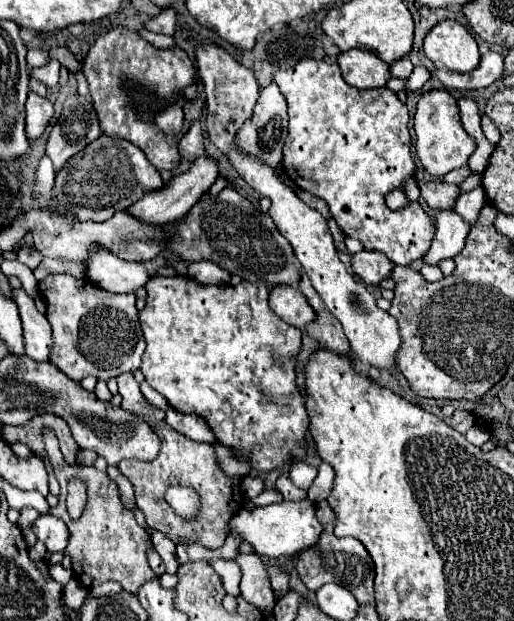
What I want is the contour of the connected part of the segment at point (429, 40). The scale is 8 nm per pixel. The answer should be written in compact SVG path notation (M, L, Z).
M456 20L436 24L424 38L424 54L452 72L472 72L480 64L480 52L474 36Z

